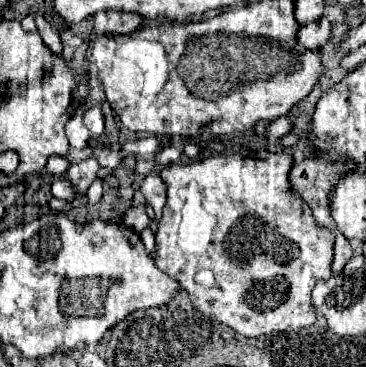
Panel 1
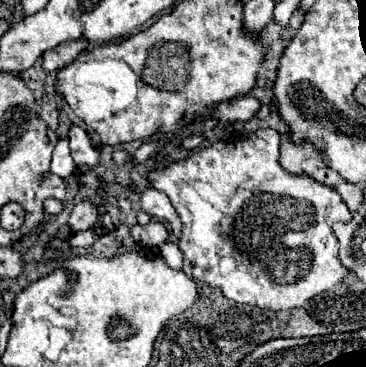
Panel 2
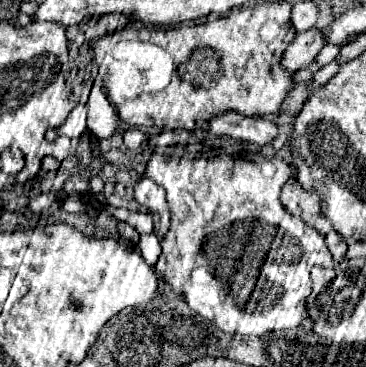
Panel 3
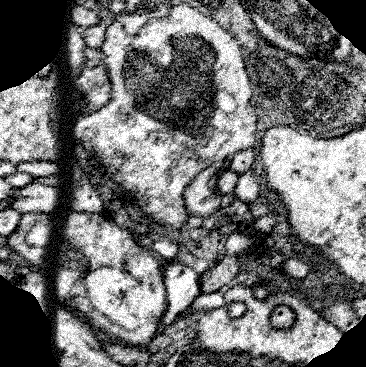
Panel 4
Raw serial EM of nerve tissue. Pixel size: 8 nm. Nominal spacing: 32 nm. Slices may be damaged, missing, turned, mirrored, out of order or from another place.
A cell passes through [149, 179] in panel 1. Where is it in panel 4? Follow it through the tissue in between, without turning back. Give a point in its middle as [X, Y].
[203, 198]

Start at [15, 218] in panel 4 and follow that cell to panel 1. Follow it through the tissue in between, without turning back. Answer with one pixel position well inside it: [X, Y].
[310, 7]

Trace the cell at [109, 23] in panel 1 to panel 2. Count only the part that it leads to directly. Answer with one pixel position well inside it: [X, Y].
[55, 59]

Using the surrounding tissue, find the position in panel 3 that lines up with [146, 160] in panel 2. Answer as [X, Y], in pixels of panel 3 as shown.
[155, 149]

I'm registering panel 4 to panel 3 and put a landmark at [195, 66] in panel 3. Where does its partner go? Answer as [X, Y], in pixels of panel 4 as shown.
[69, 260]

